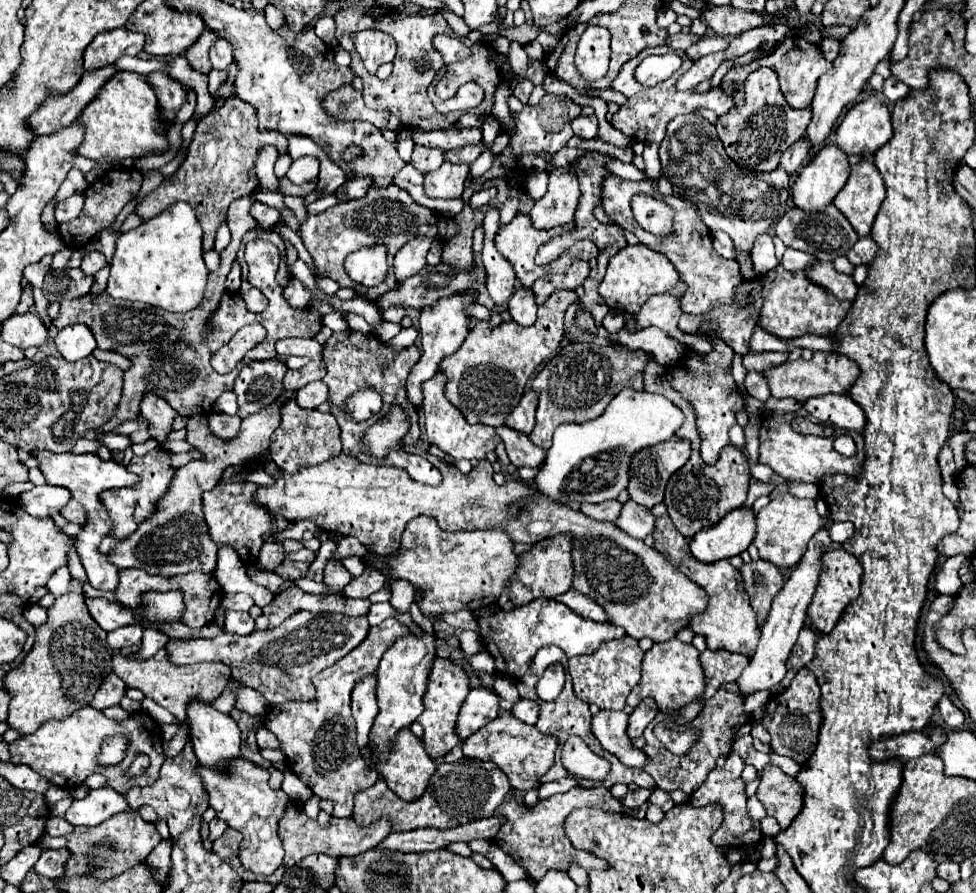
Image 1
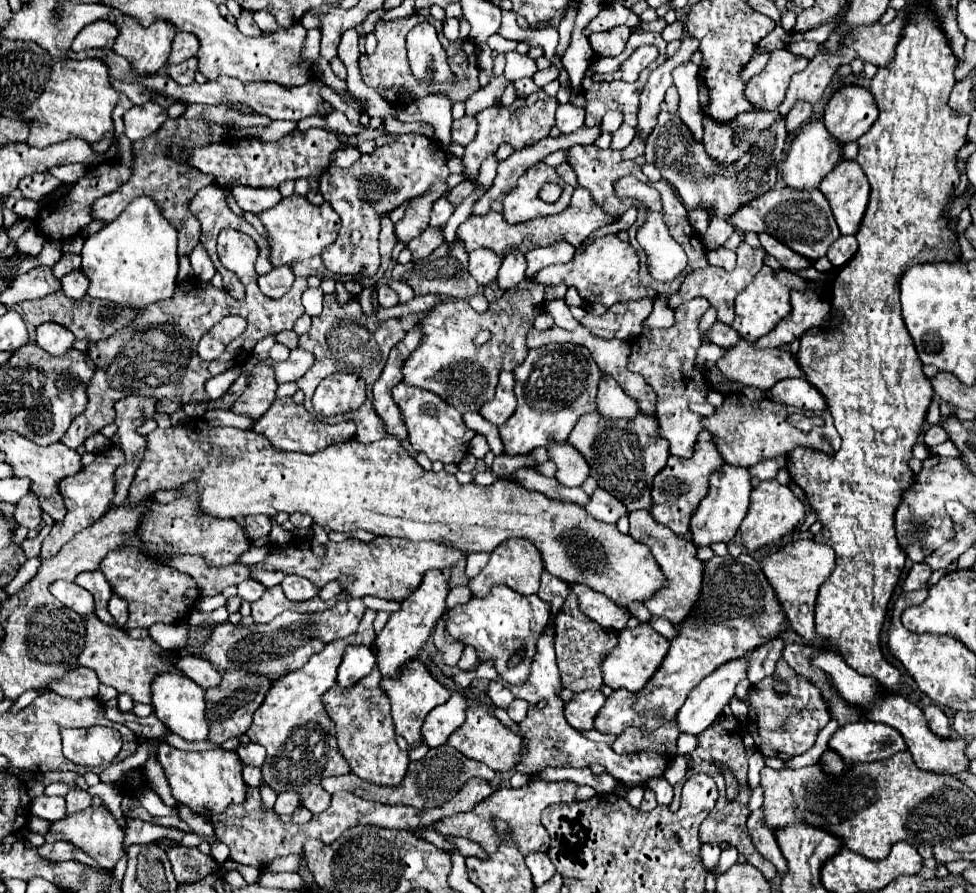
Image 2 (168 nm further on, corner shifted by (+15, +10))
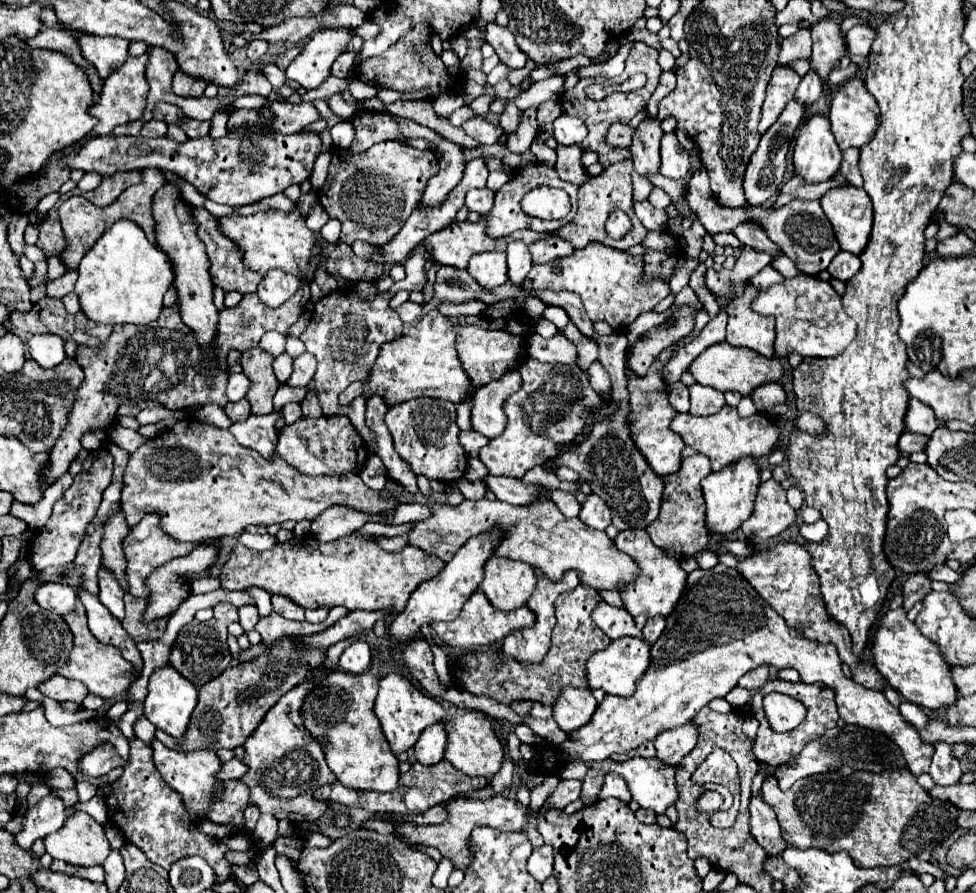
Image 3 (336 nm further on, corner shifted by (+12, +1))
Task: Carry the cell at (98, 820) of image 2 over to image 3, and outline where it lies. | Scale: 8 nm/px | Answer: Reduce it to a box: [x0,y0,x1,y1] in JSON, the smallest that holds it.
[44,811,110,865]

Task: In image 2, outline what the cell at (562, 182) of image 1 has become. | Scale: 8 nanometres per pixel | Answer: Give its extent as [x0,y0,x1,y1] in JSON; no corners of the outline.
[503,162,573,224]

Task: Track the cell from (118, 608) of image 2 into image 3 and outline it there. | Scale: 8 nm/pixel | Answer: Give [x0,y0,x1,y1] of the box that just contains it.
[98,565,124,619]

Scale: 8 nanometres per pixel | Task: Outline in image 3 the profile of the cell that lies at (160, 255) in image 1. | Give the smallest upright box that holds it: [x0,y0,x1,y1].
[74,221,172,325]

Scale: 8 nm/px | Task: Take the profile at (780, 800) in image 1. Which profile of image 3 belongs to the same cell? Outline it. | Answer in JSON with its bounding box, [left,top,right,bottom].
[762,769,960,867]

